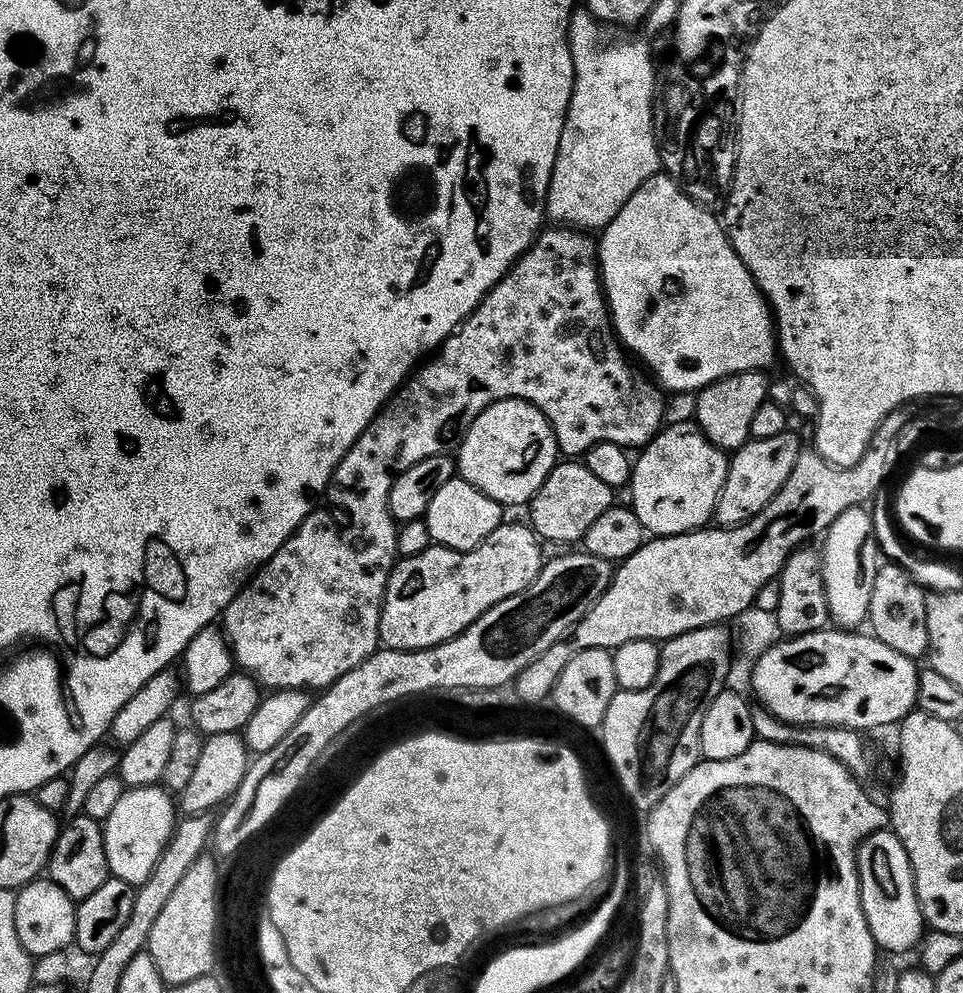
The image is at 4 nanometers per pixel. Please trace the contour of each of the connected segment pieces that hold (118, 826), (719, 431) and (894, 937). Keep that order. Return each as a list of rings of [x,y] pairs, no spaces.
[[[163,787],[124,790],[107,820],[103,821],[109,873],[134,886],[146,882],[146,878],[150,878],[150,870],[154,870],[154,862],[158,862],[162,850],[168,844],[177,820],[178,812],[173,797]]]
[[[763,371],[735,372],[710,382],[696,392],[697,410],[694,422],[707,440],[725,450],[741,448],[750,438],[750,422],[758,406],[769,399],[768,380]]]
[[[892,829],[872,832],[860,843],[856,849],[856,872],[859,874],[859,900],[877,947],[894,954],[917,949],[926,932],[924,915],[917,898],[909,855]]]

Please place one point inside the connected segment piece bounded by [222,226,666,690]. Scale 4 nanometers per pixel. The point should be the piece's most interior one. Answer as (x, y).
(542, 334)

